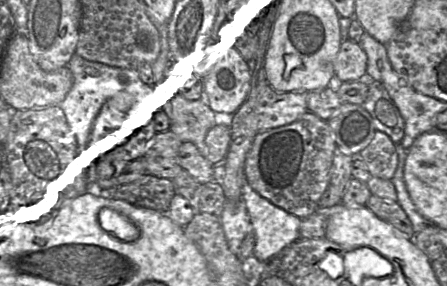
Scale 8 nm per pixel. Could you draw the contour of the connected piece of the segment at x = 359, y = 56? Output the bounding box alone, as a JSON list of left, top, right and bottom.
[333,40,367,81]

